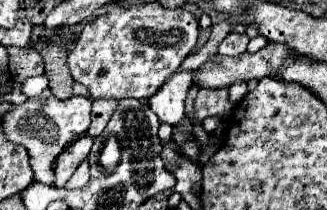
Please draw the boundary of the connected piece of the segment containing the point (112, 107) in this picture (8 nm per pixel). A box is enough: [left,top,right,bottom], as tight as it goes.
[88,99,118,137]

